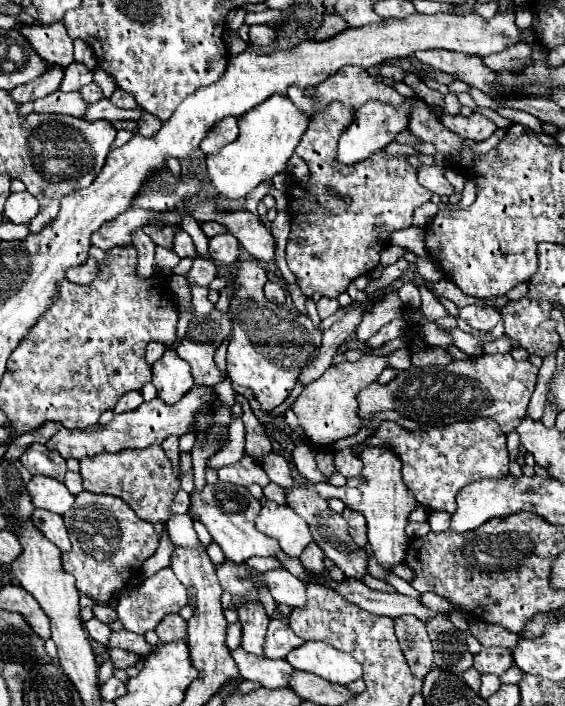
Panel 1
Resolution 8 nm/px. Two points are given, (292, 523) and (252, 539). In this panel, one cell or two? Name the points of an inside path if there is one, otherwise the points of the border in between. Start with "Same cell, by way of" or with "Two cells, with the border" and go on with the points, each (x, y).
Two cells, with the border (262, 506), (260, 515), (256, 518), (256, 528), (260, 532), (263, 532), (264, 534), (267, 534), (268, 536), (275, 538), (280, 543), (281, 551)

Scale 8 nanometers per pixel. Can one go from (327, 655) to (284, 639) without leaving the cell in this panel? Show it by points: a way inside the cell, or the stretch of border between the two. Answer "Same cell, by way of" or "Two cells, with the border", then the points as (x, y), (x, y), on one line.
Two cells, with the border (286, 659), (286, 656), (292, 650), (302, 646), (307, 641)

